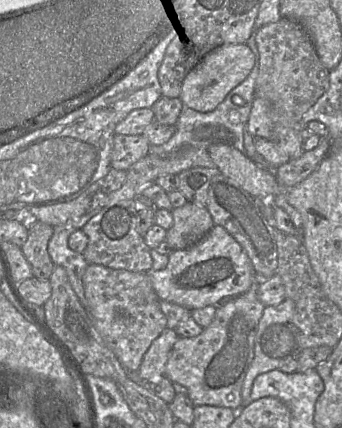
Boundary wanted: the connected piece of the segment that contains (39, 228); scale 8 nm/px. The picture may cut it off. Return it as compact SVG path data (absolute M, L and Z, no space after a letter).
M36 221L28 228L27 240L21 251L31 266L33 277L49 280L54 263L52 262L47 244L53 233L53 226Z

